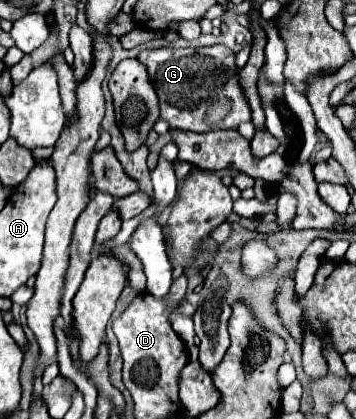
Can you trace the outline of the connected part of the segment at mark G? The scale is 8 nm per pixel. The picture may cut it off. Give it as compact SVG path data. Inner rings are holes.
M224 45L198 47L198 49L148 49L136 57L146 65L150 81L160 97L162 119L172 129L208 133L210 129L236 129L242 121L250 121L250 105L240 89L234 53ZM222 103L226 115L222 117ZM206 121L218 121L206 123Z

